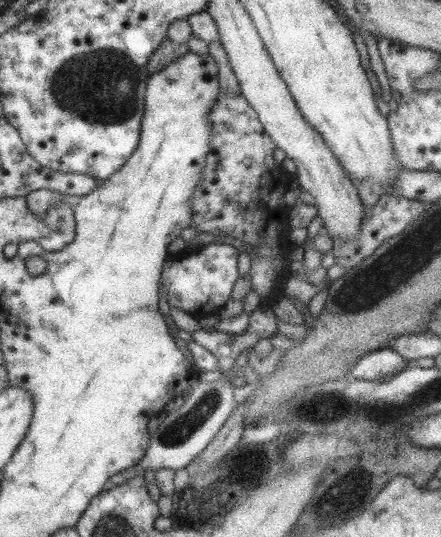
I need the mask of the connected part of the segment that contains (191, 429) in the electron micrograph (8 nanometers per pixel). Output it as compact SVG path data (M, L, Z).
M223 378L211 381L198 381L193 385L193 389L189 391L189 396L183 404L175 411L165 415L157 429L151 432L149 443L143 457L129 469L123 469L119 473L115 473L105 481L104 490L113 486L122 484L126 479L144 473L145 469L153 472L159 468L181 469L193 461L196 455L199 455L205 446L211 441L211 438L220 430L225 423L229 413L236 405L233 400L233 387L229 380L223 381Z

